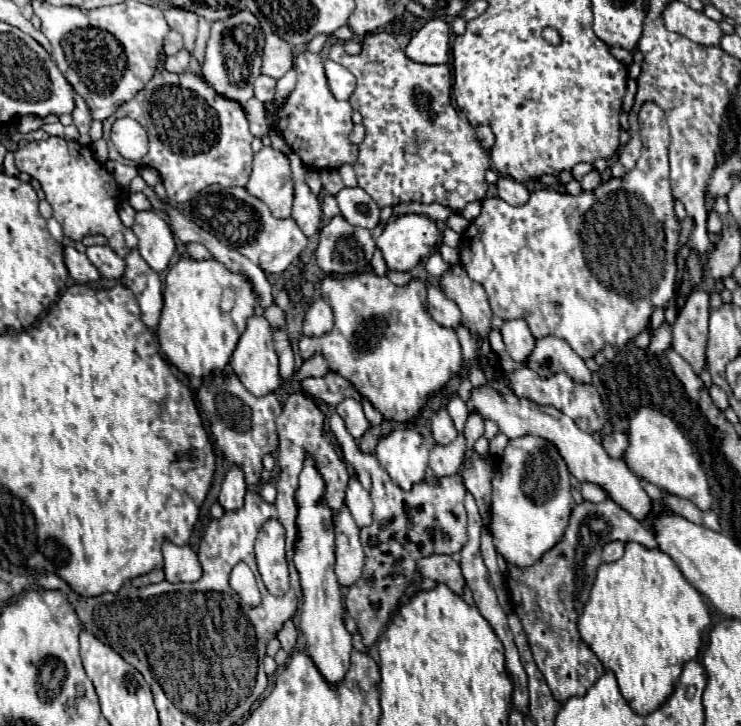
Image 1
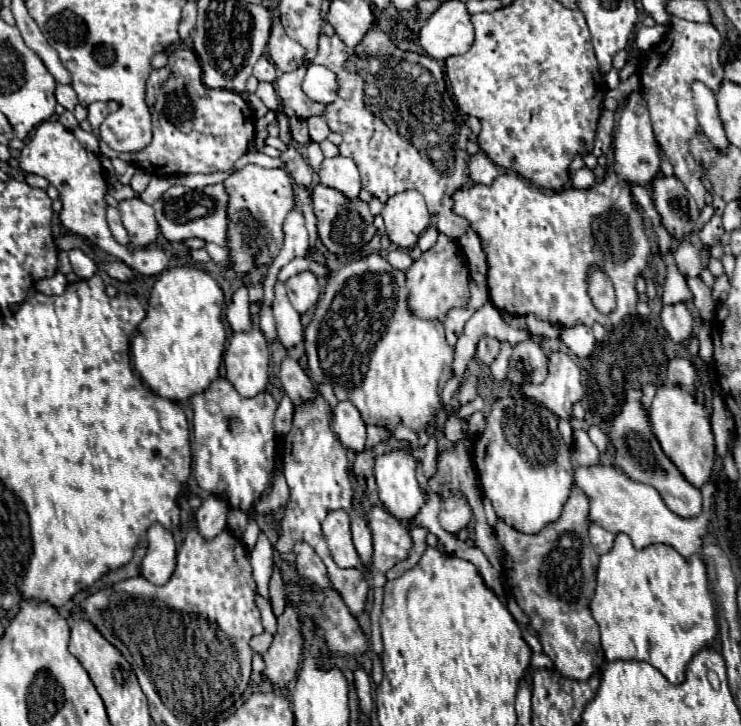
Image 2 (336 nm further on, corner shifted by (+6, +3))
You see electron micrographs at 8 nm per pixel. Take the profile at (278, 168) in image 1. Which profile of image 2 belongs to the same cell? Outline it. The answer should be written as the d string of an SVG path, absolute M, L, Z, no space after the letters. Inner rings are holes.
M247 165L247 167L235 171L231 177L227 177L223 185L225 185L225 191L229 195L229 203L227 203L227 217L229 217L227 249L229 249L233 271L247 273L255 267L269 265L283 245L283 221L295 205L289 175L283 169L265 169L265 167L259 167L259 165Z

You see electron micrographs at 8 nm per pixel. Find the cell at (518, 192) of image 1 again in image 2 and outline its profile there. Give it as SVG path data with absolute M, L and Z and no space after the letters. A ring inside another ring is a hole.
M475 153L475 155L471 155L471 161L469 161L469 175L471 175L473 183L489 185L499 175L499 169L485 153Z

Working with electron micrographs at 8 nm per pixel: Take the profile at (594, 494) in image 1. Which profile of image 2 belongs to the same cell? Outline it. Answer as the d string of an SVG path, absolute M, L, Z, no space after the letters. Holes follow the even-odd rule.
M577 429L573 431L573 445L571 445L571 455L575 465L597 465L599 463L599 449L593 445L589 439L587 431Z

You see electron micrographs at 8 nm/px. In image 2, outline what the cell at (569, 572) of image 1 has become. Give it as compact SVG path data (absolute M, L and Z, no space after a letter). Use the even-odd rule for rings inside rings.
M573 487L571 495L563 507L561 517L557 521L545 525L543 531L539 531L535 535L525 535L521 531L517 531L515 527L509 527L503 519L497 519L497 525L495 525L495 535L505 551L503 577L507 581L509 591L513 593L519 607L529 615L531 625L539 633L543 651L553 659L557 671L563 677L575 679L575 681L587 681L605 663L605 655L603 655L601 641L599 641L599 625L593 619L591 609L589 609L589 603L595 593L595 575L597 575L599 557L591 557L591 541L587 535L587 529L589 529L587 513L589 513L589 501L587 501L585 493L577 487Z

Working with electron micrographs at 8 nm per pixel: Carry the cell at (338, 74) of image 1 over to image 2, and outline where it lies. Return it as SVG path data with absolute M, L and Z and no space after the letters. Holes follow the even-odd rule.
M309 65L307 75L303 79L303 91L311 101L329 105L337 97L337 81L335 73L331 73L323 65Z

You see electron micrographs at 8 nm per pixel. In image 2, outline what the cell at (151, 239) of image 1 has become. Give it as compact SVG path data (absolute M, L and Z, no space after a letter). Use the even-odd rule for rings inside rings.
M133 197L133 199L119 201L119 213L129 233L129 239L135 247L147 247L157 239L159 225L155 221L151 205Z

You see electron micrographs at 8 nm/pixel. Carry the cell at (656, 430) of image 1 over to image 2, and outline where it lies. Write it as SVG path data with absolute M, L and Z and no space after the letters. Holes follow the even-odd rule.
M661 385L650 406L649 419L667 457L671 457L671 461L679 467L679 471L687 477L687 481L691 481L695 487L703 487L703 483L709 481L711 469L715 463L711 411L705 405L697 403L695 395L691 395L687 389L675 385ZM675 409L677 409L677 415L675 415Z

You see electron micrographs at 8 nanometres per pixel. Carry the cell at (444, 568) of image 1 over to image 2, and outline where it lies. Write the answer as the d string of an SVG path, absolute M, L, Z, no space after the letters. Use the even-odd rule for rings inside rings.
M373 505L367 513L365 513L365 519L367 519L367 525L373 533L373 547L375 547L375 553L372 557L372 578L373 578L373 608L370 612L371 619L371 649L379 656L382 657L383 643L381 639L379 620L382 613L382 602L384 586L387 582L386 573L399 561L403 561L411 549L411 535L409 535L409 529L399 521L395 519L391 513L387 513L383 507L377 507Z

